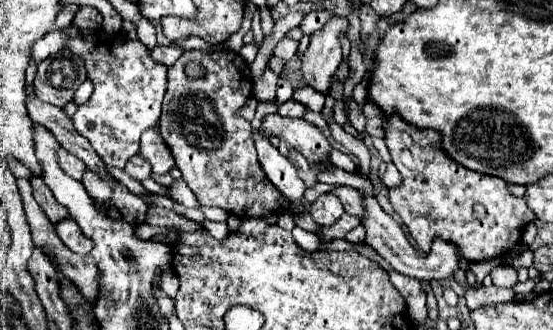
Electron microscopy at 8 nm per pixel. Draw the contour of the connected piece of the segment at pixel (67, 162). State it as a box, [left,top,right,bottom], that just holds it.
[58,149,84,181]

